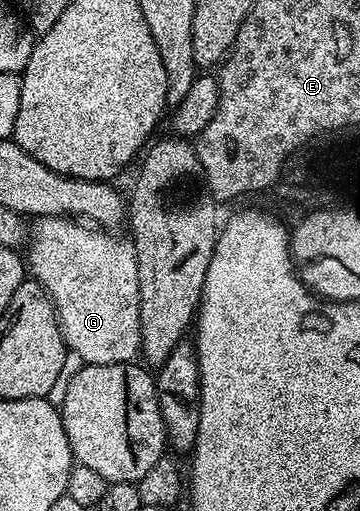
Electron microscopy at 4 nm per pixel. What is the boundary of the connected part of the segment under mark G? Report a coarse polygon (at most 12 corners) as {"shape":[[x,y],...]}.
{"shape":[[40,216],[25,264],[83,364],[141,352],[134,244]]}

